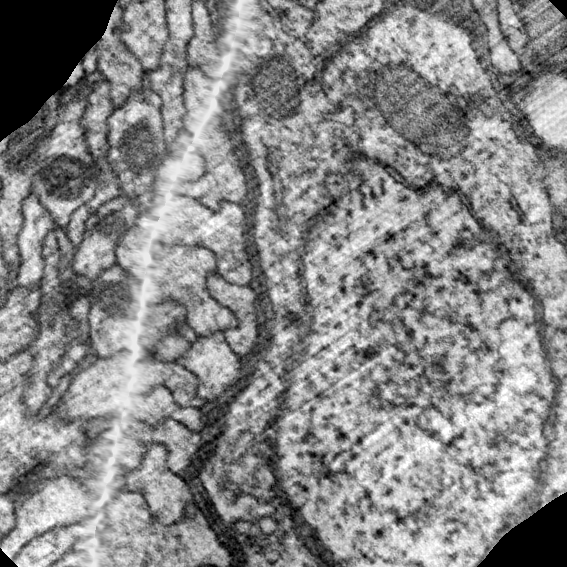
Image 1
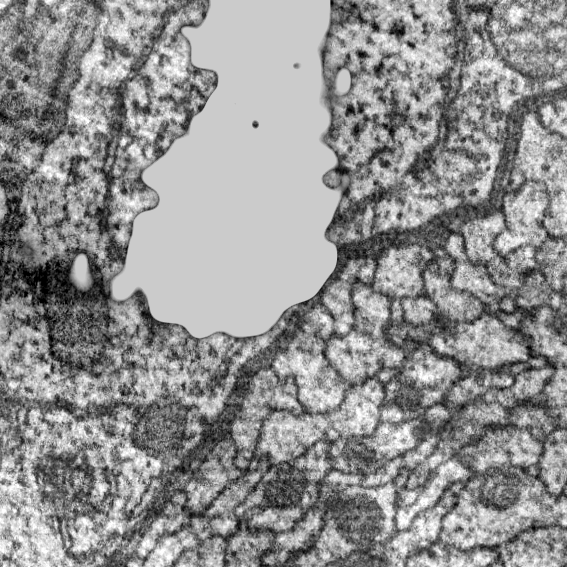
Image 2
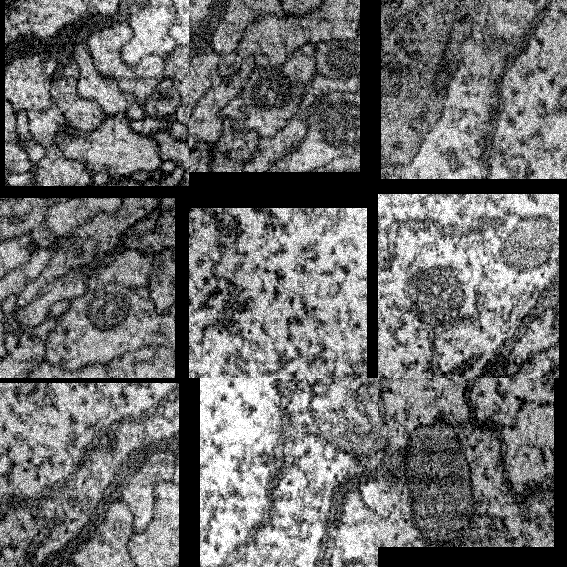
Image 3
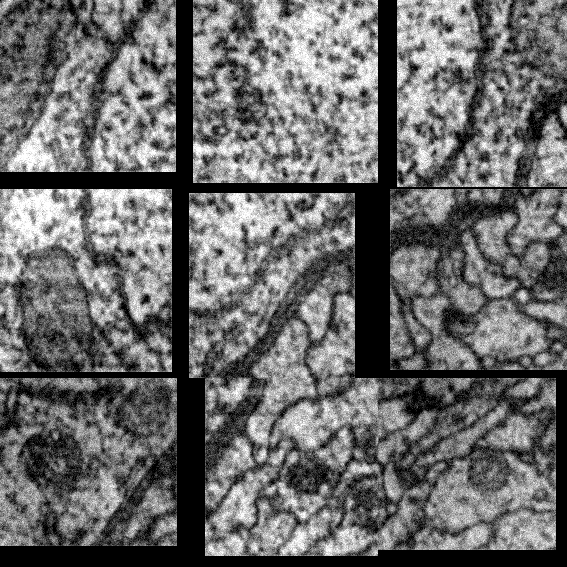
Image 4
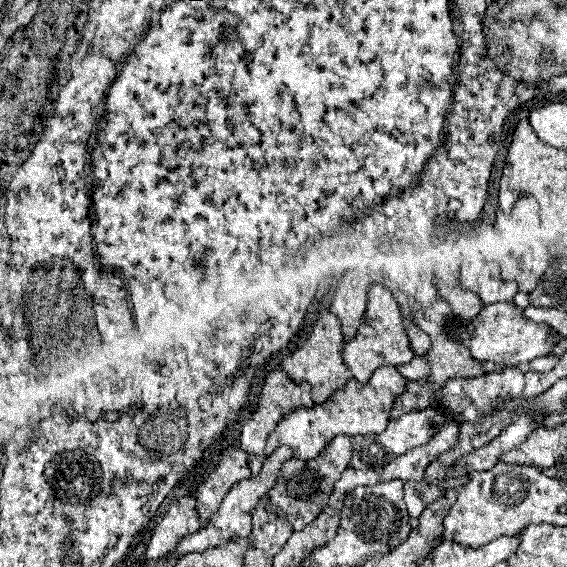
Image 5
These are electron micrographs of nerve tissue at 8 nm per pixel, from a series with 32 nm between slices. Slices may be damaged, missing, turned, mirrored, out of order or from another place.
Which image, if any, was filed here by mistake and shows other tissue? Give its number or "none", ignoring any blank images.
none

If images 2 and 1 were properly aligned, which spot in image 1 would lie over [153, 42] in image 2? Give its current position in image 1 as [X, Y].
[548, 355]

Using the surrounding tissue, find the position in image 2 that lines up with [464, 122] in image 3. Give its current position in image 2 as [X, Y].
[83, 133]

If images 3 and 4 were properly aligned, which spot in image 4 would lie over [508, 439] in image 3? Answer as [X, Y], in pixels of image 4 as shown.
[126, 265]

